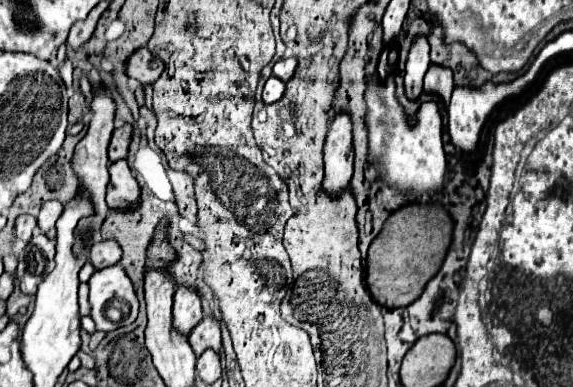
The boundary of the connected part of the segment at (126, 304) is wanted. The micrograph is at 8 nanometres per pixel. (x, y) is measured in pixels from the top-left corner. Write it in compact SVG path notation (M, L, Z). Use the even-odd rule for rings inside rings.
M122 265L100 269L90 279L92 319L98 331L114 331L138 317L138 297Z

